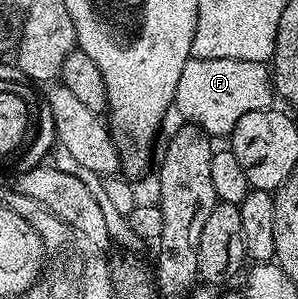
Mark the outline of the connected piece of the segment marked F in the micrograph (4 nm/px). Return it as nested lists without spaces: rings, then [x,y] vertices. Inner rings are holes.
[[[190,57],[179,77],[179,85],[176,86],[174,104],[176,110],[187,119],[188,122],[200,127],[211,137],[217,135],[228,136],[232,134],[238,119],[246,113],[268,110],[275,100],[275,88],[272,83],[270,68],[261,62],[235,61],[234,58],[205,58]]]

